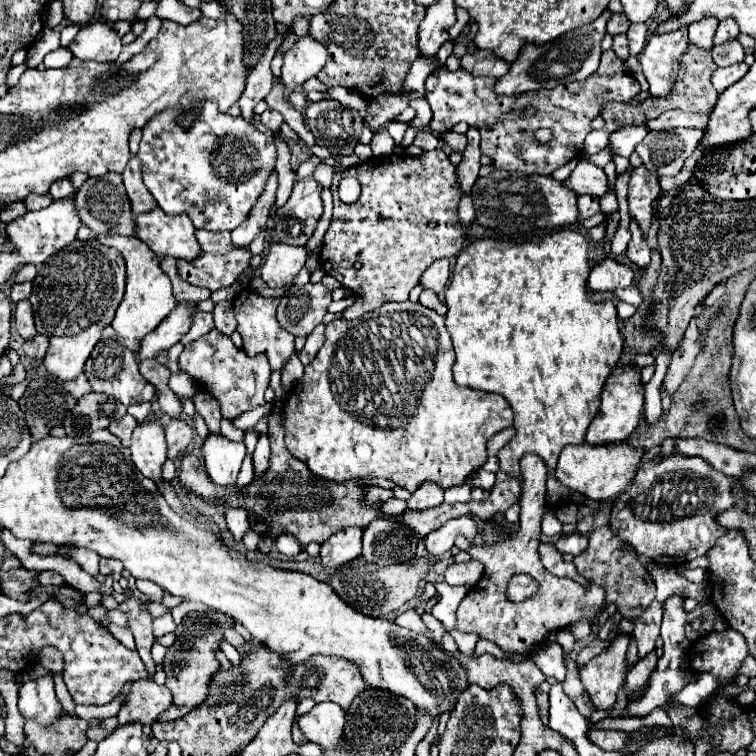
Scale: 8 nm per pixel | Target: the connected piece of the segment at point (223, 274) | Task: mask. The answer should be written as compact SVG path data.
M196 231L196 239L200 247L204 249L204 255L200 255L200 261L192 261L192 265L184 265L184 261L178 261L178 273L184 281L192 285L202 285L210 291L222 289L232 285L240 273L244 273L250 265L250 249L236 249L230 241L230 233L208 233L208 231Z

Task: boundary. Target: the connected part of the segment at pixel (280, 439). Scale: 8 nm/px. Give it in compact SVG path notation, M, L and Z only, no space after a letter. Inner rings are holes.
M280 411L280 419L272 417L268 419L268 435L270 435L270 467L268 471L262 475L260 481L252 479L250 485L246 487L238 487L238 485L230 485L230 487L222 487L216 485L202 461L194 455L184 455L180 461L180 471L178 471L178 479L180 485L184 487L184 491L188 495L196 495L200 499L204 499L206 503L222 503L222 505L232 505L232 507L242 507L248 509L252 513L256 513L266 525L266 537L270 537L272 541L276 541L280 537L280 533L290 533L294 535L300 545L302 551L306 549L308 543L316 541L322 543L326 541L332 533L350 527L350 525L358 525L360 529L366 529L374 519L380 517L380 505L382 501L376 501L372 507L364 505L364 491L360 485L360 479L350 479L346 483L336 483L336 481L326 481L318 475L314 475L308 465L300 459L296 459L284 445L284 425L282 425L282 411ZM272 431L278 433L278 437L272 437Z

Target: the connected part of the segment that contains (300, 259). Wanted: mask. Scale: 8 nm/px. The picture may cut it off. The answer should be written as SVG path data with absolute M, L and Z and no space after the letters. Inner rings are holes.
M272 243L264 255L264 263L260 267L262 279L268 287L286 287L292 285L298 271L306 263L306 249L284 245L284 243Z

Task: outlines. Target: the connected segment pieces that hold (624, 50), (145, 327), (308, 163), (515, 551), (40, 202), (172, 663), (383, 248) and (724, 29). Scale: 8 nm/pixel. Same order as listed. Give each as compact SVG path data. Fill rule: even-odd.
M616 35L614 37L614 45L612 45L612 51L620 57L620 59L628 59L628 39L626 35Z
M100 233L96 239L108 247L116 247L122 251L126 261L126 293L124 299L114 315L112 327L124 339L124 345L136 355L140 351L140 341L144 335L154 331L160 321L176 307L176 299L172 295L170 279L160 269L160 257L152 257L152 251L138 239L138 237L124 237L124 235L110 235Z
M310 157L306 159L304 163L300 163L298 171L296 171L296 179L304 179L304 177L312 177L314 175L314 169L320 165L322 161L318 157Z
M532 453L526 455L520 461L520 471L524 477L522 483L522 497L520 497L520 529L512 539L504 539L494 531L492 521L488 521L482 527L482 539L484 545L480 545L476 551L470 551L474 559L480 559L484 563L484 575L476 583L474 589L462 599L456 611L456 629L460 633L476 633L482 639L488 639L496 643L506 653L518 653L518 655L532 655L540 647L546 645L546 637L554 631L566 629L578 619L594 621L600 613L600 607L604 603L604 591L598 589L598 585L590 585L590 589L584 589L576 581L568 577L556 577L550 571L544 569L540 557L538 557L538 537L540 537L540 521L544 517L544 493L546 493L546 465L540 461L540 457L534 457ZM512 573L528 573L532 579L540 583L540 589L536 595L512 603L506 599L506 587L512 579Z
M44 193L44 195L28 195L28 197L24 199L24 205L26 205L28 211L38 211L38 209L48 207L52 201L54 201L54 199L52 199L50 193Z
M188 613L182 623L176 627L176 643L168 649L164 657L164 671L168 675L166 687L172 691L174 701L172 705L158 717L158 721L174 721L190 713L200 701L204 701L204 693L208 691L208 677L216 673L220 667L214 649L218 649L218 643L222 639L222 631L226 627L232 627L232 619L224 613Z
M440 149L434 151L424 151L422 157L400 157L400 155L390 155L390 157L372 157L370 161L364 161L356 167L338 171L332 179L332 195L334 195L334 217L330 223L330 229L326 231L324 245L320 249L320 267L332 275L334 279L340 281L344 289L350 289L354 293L362 291L364 297L356 299L356 303L346 309L342 315L346 319L358 319L368 311L378 309L380 305L388 301L408 301L410 289L420 281L422 273L426 271L436 257L454 257L462 251L466 239L464 239L464 229L460 227L458 221L458 201L460 201L460 191L456 189L456 167L450 163L448 155ZM354 175L360 185L362 185L362 195L356 203L346 205L338 199L338 183L342 177ZM434 221L436 225L430 227L428 223ZM360 261L362 269L354 271L352 263Z
M722 19L720 25L718 25L718 31L716 31L716 41L714 45L718 43L724 43L728 39L736 38L739 35L739 28L736 22L733 19Z

